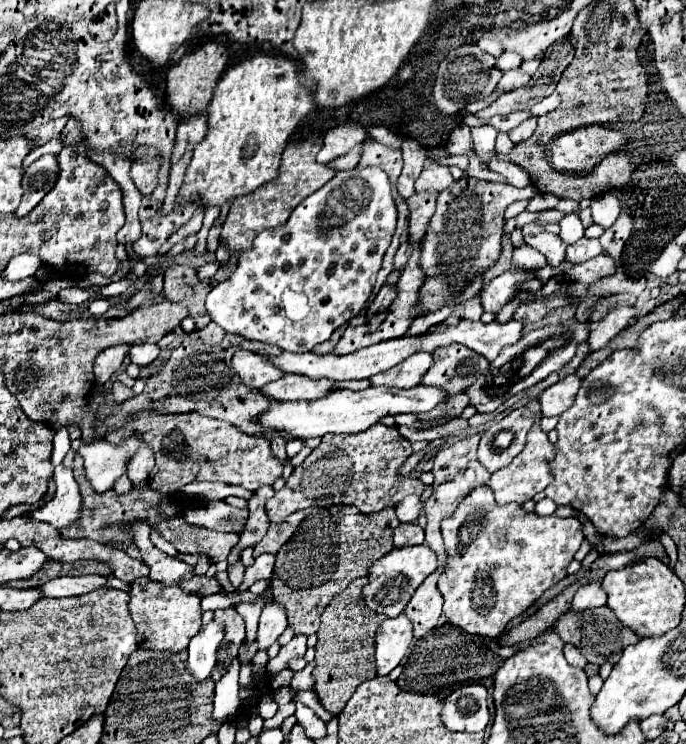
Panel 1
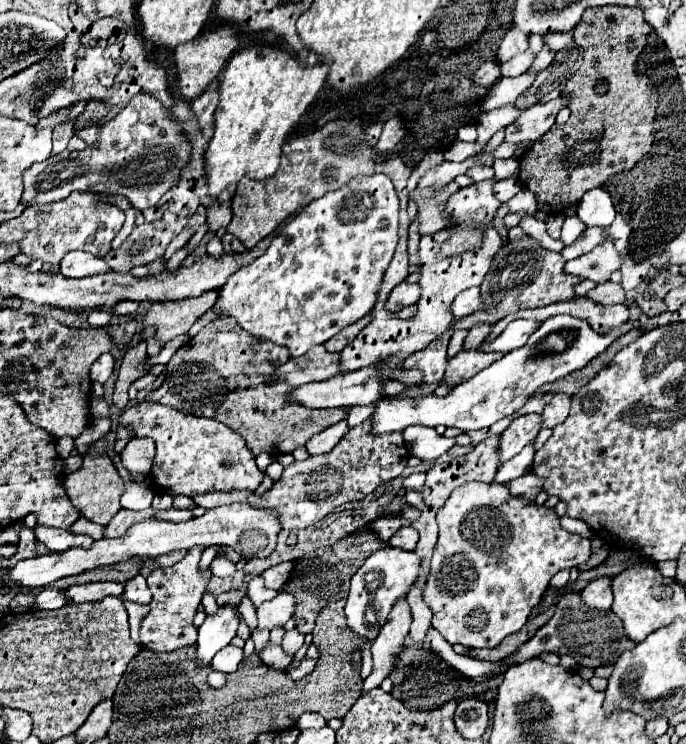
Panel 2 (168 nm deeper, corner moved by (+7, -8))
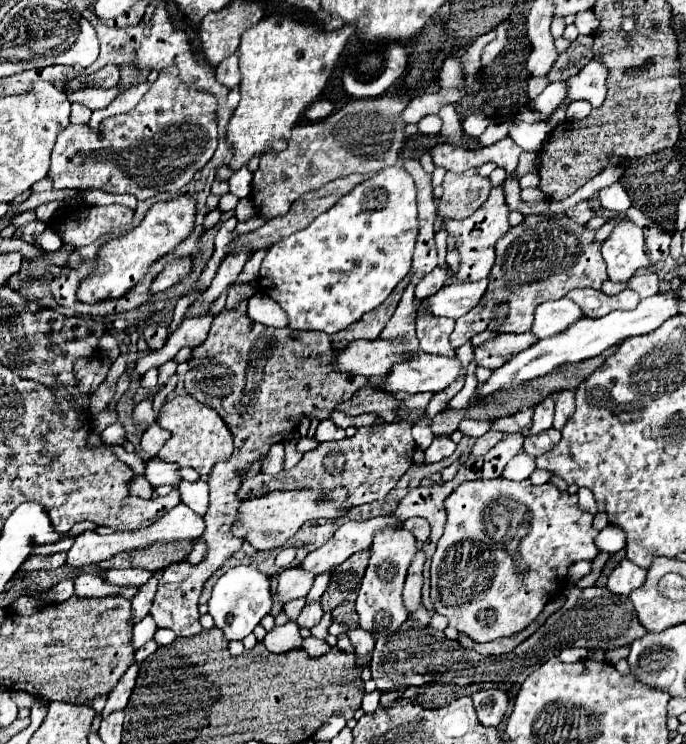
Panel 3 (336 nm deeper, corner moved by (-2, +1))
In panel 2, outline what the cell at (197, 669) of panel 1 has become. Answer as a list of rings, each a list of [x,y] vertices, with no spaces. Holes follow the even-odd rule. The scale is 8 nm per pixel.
[[[220,607],[214,615],[206,615],[206,621],[198,629],[196,661],[210,665],[212,657],[236,637],[238,623],[240,617],[232,607]]]

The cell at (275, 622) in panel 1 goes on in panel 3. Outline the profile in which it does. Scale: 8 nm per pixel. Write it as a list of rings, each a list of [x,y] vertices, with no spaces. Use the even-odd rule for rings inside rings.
[[[287,568],[279,574],[279,586],[275,590],[275,598],[281,604],[287,604],[289,600],[305,598],[313,586],[313,580],[315,574],[311,572],[303,572],[301,568]]]

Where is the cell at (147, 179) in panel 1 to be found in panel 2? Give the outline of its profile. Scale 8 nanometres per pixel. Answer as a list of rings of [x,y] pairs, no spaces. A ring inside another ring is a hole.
[[[152,93],[136,95],[112,121],[100,127],[94,145],[88,145],[84,151],[66,149],[50,155],[42,163],[34,163],[24,173],[22,203],[26,207],[44,205],[66,199],[72,191],[90,191],[102,195],[118,193],[126,197],[132,207],[148,209],[178,183],[182,169],[190,161],[192,145],[180,127],[182,125],[172,121],[170,111]]]

